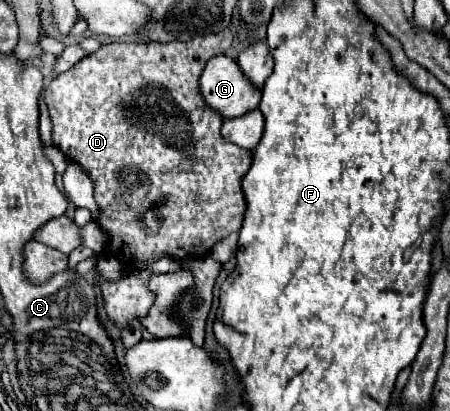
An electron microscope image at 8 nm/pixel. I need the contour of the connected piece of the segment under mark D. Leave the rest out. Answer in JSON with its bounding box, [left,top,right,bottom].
[44,29,250,327]

